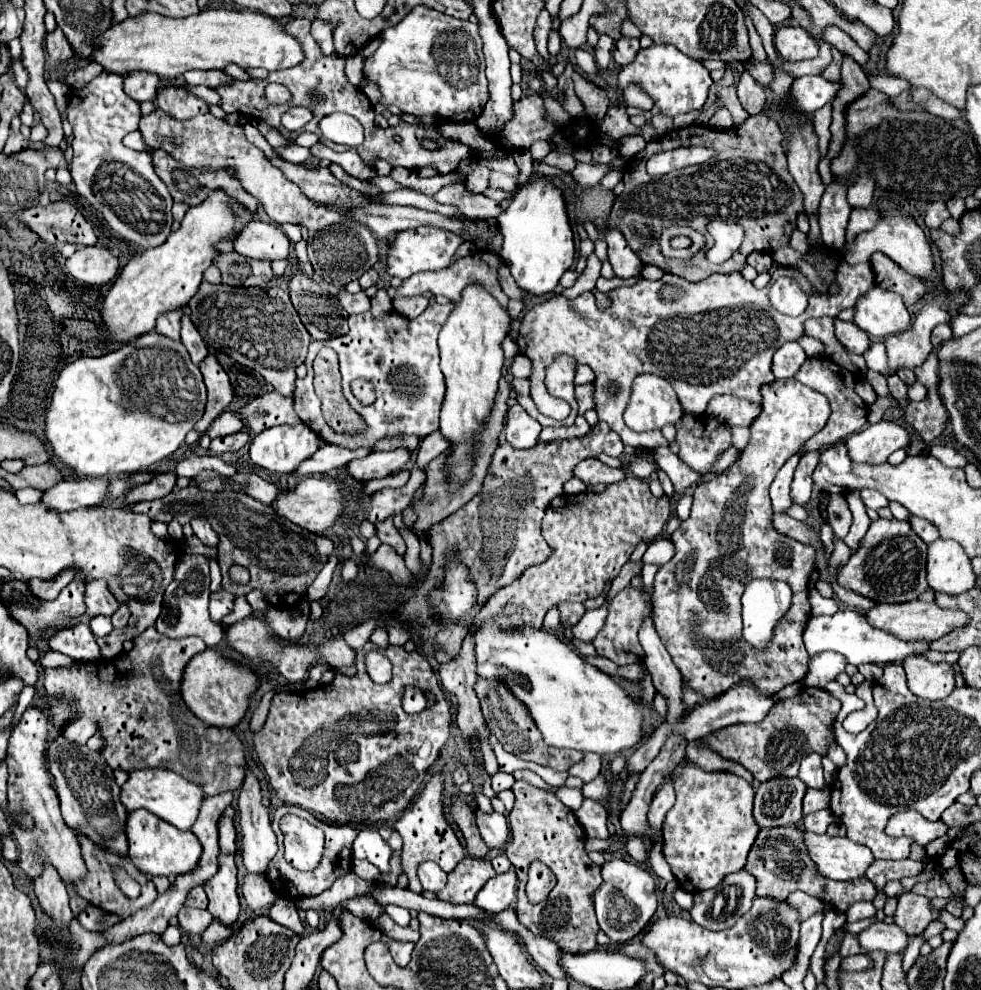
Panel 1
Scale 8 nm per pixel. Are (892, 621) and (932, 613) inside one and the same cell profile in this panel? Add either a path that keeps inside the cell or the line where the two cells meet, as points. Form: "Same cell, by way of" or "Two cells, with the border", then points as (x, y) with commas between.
Same cell, by way of (915, 620)

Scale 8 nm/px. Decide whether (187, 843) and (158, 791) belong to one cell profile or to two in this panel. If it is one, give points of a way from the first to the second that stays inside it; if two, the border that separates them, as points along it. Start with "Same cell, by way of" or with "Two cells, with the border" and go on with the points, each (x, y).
Two cells, with the border (128, 812), (141, 808), (154, 813), (159, 819), (163, 819), (163, 821), (174, 825), (181, 831), (191, 830)

